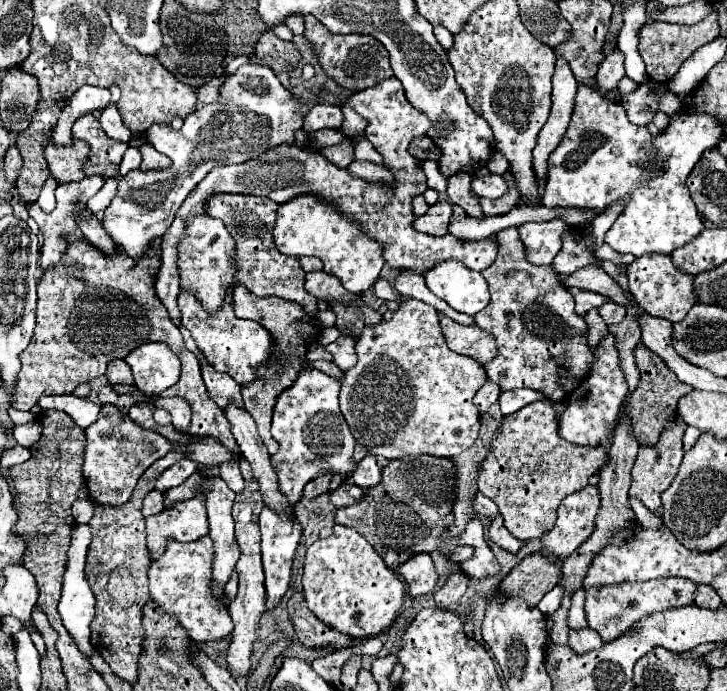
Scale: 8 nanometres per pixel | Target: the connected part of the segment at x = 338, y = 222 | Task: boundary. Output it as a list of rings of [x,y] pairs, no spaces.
[[[301,195],[279,205],[273,239],[277,249],[285,255],[319,257],[325,263],[325,271],[339,277],[343,287],[353,293],[367,291],[377,281],[381,267],[385,265],[385,261],[381,259],[381,243],[375,243],[373,239],[363,235],[357,223],[345,219],[329,203],[323,203],[313,195]]]

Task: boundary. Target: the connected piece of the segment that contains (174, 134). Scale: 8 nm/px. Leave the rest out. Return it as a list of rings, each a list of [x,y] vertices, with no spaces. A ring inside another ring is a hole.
[[[241,65],[233,75],[225,77],[221,101],[193,111],[185,119],[181,133],[169,125],[153,125],[147,131],[147,141],[159,153],[171,157],[173,165],[159,171],[129,171],[121,177],[117,195],[105,209],[103,229],[131,259],[143,259],[151,241],[165,235],[179,205],[213,167],[245,163],[273,147],[295,145],[295,133],[303,129],[309,109],[311,105],[283,87],[269,67]]]

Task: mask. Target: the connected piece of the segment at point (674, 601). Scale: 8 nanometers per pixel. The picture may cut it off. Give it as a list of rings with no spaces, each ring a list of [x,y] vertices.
[[[681,577],[655,579],[647,583],[619,583],[607,587],[589,587],[585,589],[585,615],[589,627],[601,635],[603,643],[611,643],[613,639],[621,637],[621,633],[629,631],[633,623],[645,619],[645,615],[655,615],[673,607],[685,607],[689,603],[695,603],[693,599],[695,589],[697,585],[693,581]]]

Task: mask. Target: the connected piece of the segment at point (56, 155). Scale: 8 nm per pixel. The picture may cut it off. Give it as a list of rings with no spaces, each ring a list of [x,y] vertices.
[[[73,139],[71,147],[57,147],[51,141],[45,147],[45,159],[49,163],[49,171],[59,183],[81,181],[85,177],[83,165],[87,157],[89,157],[89,145],[79,139]]]

